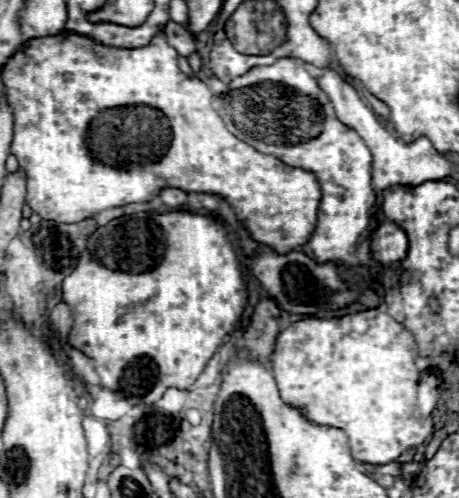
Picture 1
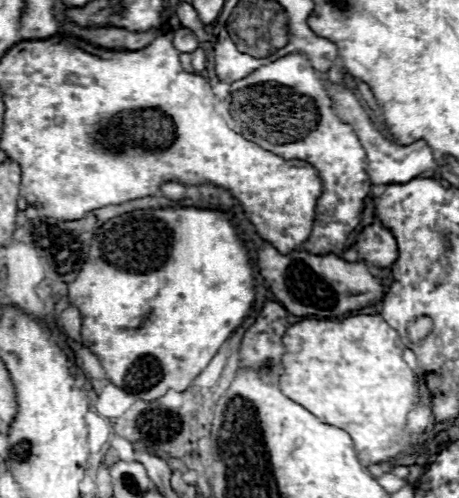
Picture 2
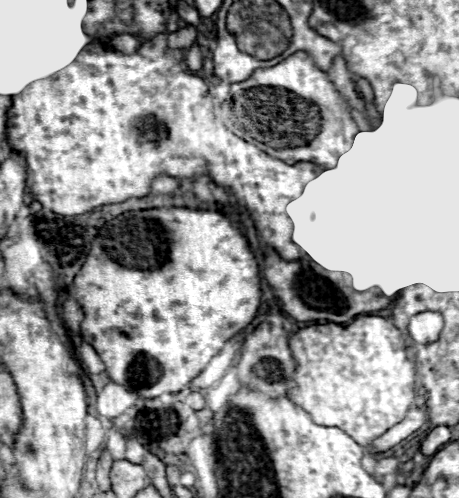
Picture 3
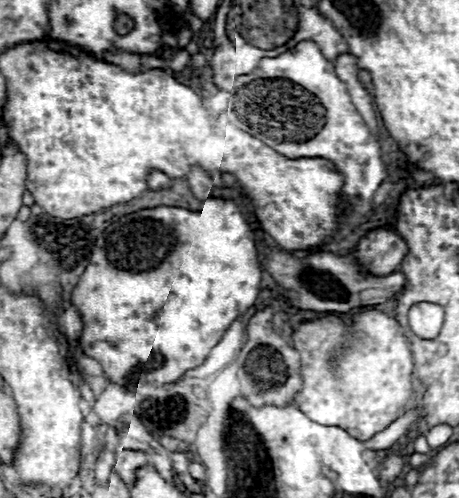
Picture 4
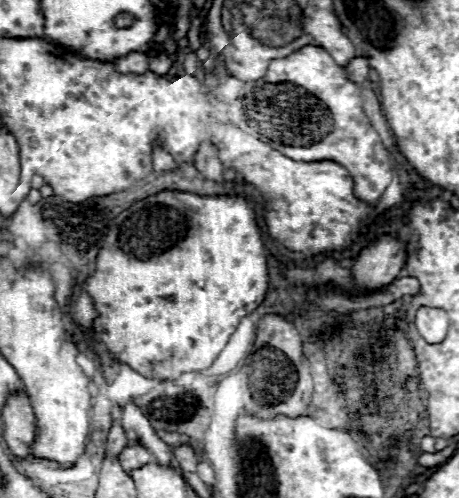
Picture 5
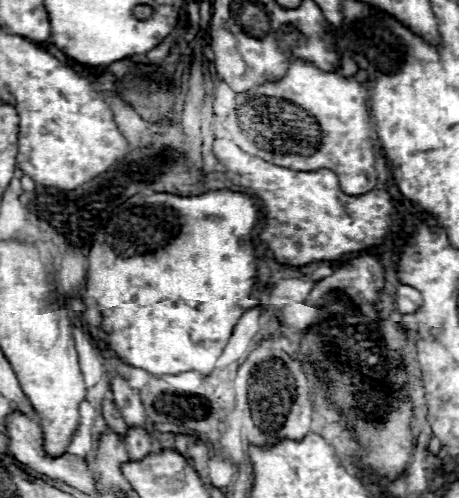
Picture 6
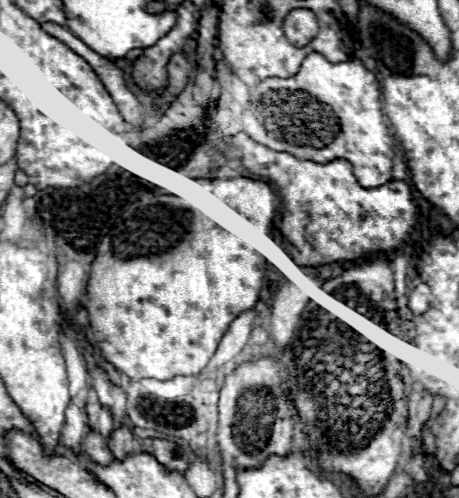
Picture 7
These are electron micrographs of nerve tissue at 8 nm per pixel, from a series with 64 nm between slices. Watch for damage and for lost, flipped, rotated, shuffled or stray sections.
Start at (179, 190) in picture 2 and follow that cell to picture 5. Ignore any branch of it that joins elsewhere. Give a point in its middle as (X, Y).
(162, 161)

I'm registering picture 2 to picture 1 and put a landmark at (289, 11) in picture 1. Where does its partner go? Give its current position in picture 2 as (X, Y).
(286, 12)

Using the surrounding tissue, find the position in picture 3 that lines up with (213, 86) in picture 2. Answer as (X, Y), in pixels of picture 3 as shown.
(211, 86)

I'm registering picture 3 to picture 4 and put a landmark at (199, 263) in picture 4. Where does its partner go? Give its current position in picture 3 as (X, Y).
(200, 274)

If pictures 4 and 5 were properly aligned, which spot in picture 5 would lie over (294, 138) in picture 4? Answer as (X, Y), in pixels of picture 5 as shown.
(300, 140)

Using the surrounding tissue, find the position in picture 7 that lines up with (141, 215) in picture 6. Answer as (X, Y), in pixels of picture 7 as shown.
(145, 220)

